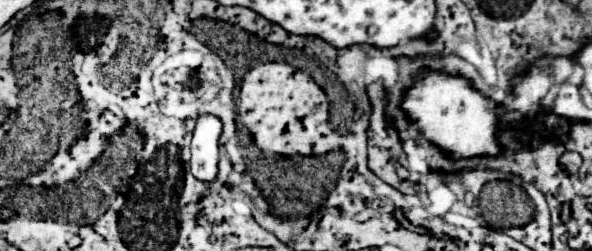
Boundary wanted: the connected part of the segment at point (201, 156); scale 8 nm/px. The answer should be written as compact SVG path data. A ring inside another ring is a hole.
M203 113L197 119L193 139L191 139L191 173L199 181L215 181L219 163L219 137L223 133L223 123L211 113Z

